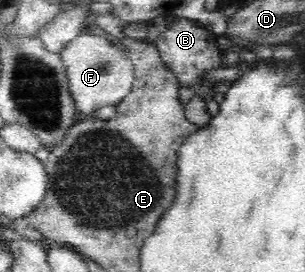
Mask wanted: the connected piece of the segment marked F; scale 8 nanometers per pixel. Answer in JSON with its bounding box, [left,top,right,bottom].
[61,32,135,117]

